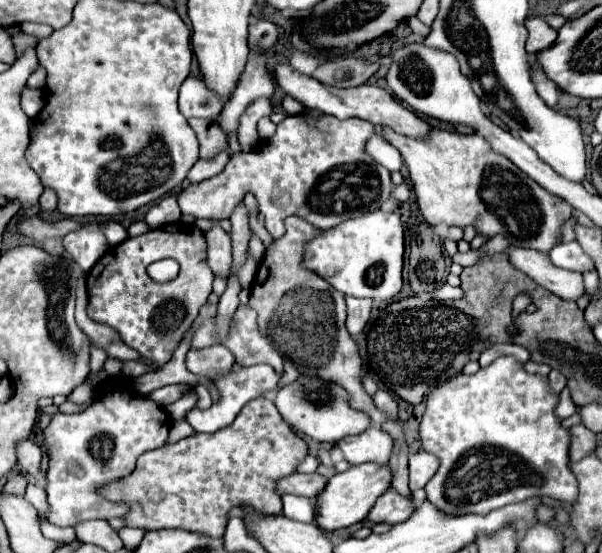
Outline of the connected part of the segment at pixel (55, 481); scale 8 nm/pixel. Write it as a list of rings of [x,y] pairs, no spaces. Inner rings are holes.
[[[105,383],[103,387],[99,387],[97,399],[79,413],[71,413],[71,415],[55,413],[51,417],[51,423],[43,429],[43,443],[41,443],[41,447],[49,459],[47,485],[45,485],[47,499],[49,499],[49,513],[45,515],[45,519],[59,527],[71,527],[85,519],[109,519],[109,517],[125,515],[125,511],[127,511],[125,505],[109,503],[109,501],[97,497],[95,489],[101,483],[129,475],[133,471],[139,455],[143,455],[149,449],[163,447],[167,433],[169,433],[169,415],[165,413],[165,409],[161,409],[149,397],[139,395],[133,389],[127,389],[121,385],[107,389],[107,383]]]

